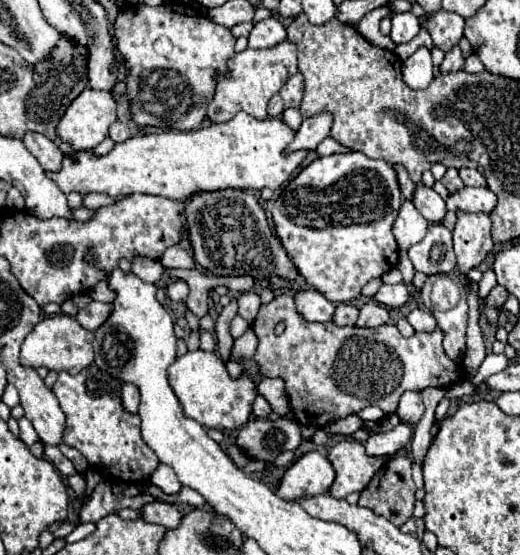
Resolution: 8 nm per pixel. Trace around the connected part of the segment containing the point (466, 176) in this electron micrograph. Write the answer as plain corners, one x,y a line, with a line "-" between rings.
460,168
460,178
466,186
486,186
484,176
476,168

